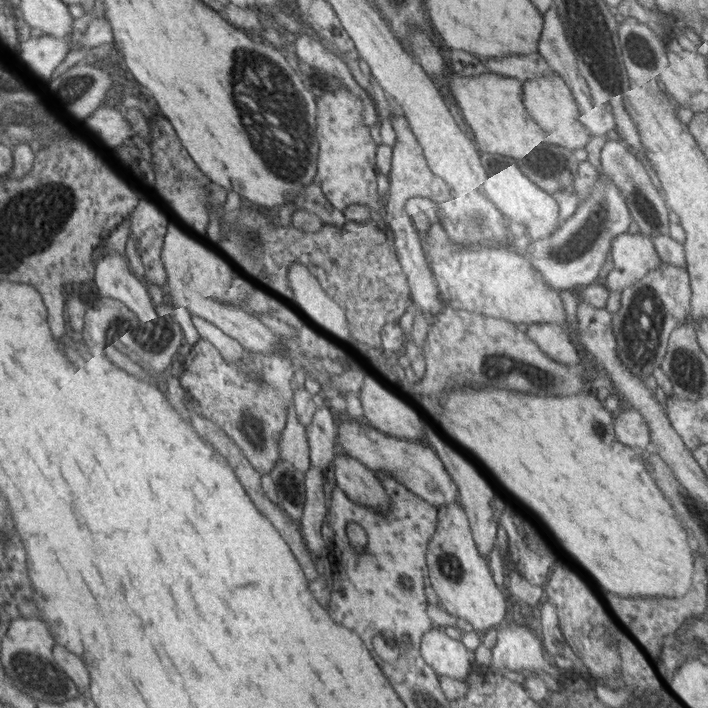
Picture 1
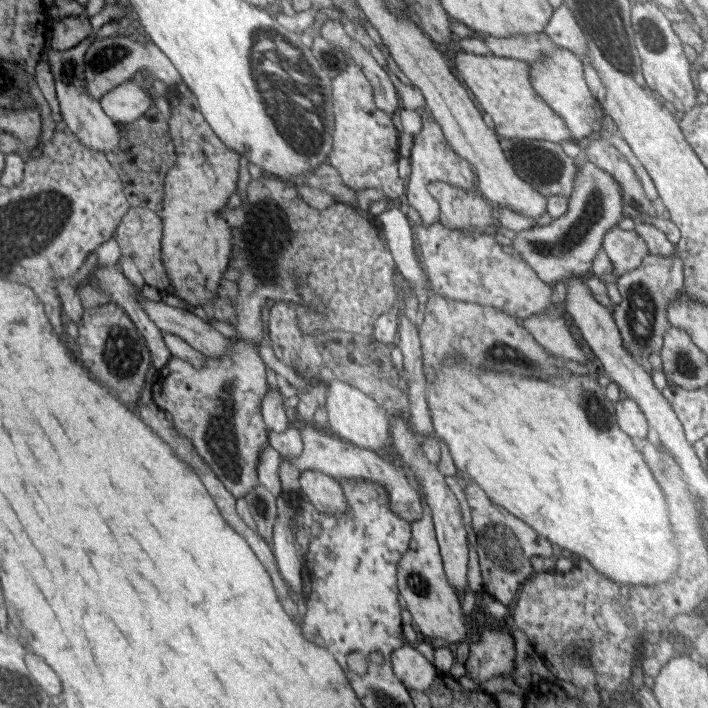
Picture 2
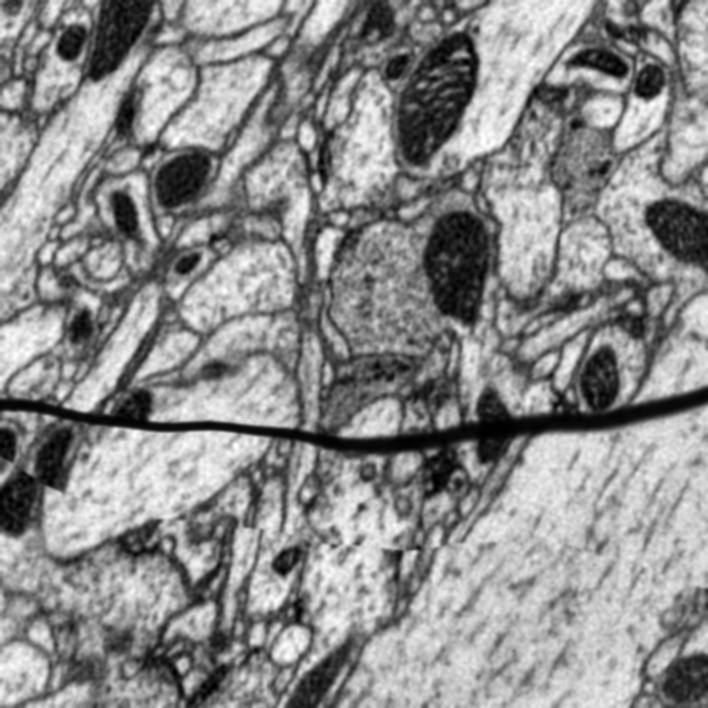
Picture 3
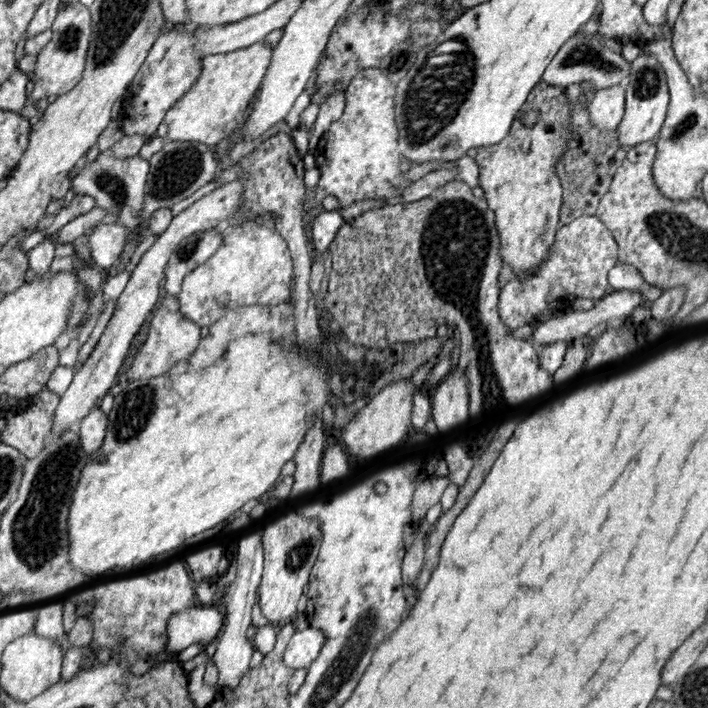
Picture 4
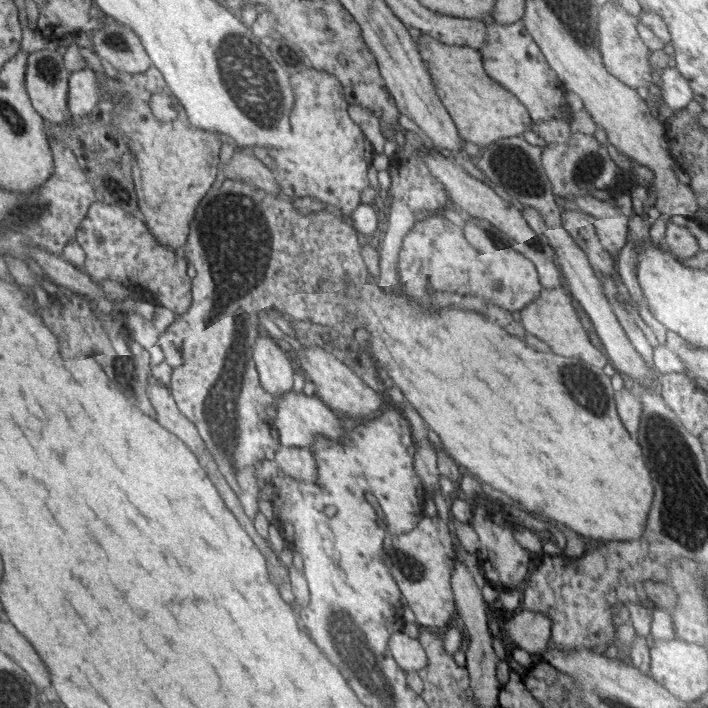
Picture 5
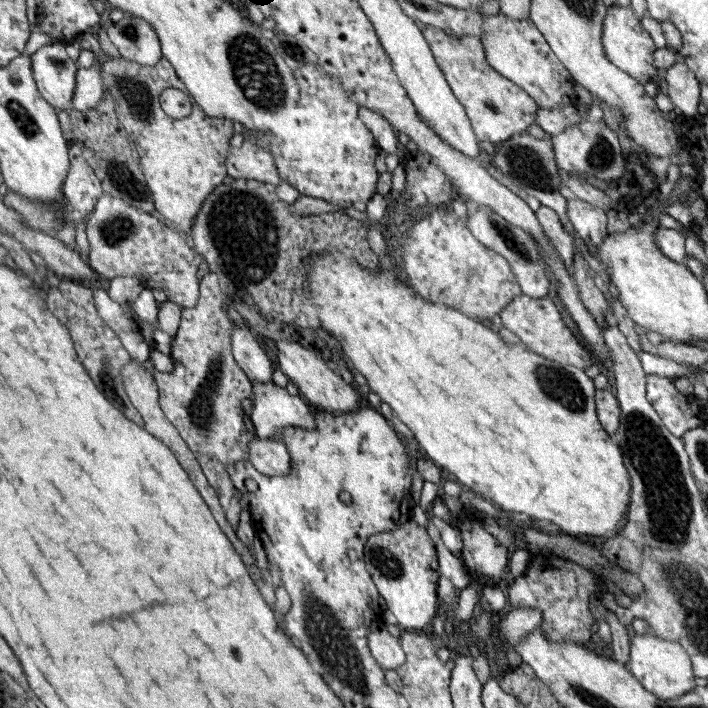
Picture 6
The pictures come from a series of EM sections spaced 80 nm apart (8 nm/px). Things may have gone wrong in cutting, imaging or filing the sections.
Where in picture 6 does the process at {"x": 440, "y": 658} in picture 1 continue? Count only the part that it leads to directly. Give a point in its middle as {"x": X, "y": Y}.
{"x": 389, "y": 652}

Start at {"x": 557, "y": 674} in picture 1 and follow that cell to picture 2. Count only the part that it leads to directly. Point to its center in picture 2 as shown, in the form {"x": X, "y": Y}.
{"x": 494, "y": 657}

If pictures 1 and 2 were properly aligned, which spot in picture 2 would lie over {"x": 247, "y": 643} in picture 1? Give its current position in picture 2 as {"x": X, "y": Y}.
{"x": 226, "y": 659}

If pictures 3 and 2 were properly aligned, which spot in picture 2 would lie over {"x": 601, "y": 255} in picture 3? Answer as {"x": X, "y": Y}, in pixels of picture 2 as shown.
{"x": 116, "y": 242}

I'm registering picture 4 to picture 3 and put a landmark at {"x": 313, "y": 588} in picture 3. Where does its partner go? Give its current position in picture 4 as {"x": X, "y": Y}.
{"x": 317, "y": 594}

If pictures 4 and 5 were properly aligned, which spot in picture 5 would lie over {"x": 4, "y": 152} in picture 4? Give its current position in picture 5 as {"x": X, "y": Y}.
{"x": 692, "y": 148}

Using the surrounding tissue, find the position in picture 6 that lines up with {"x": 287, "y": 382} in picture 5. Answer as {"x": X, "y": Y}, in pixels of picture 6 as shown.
{"x": 273, "y": 385}

